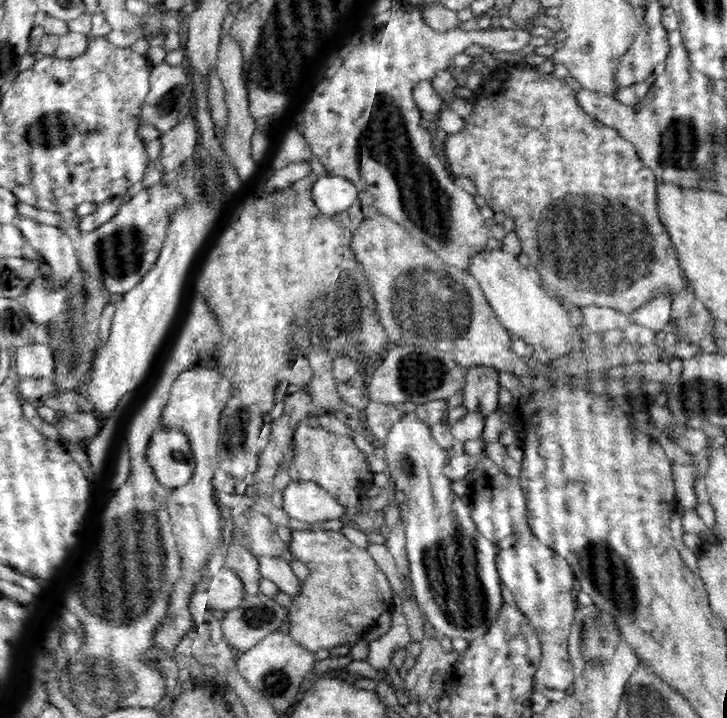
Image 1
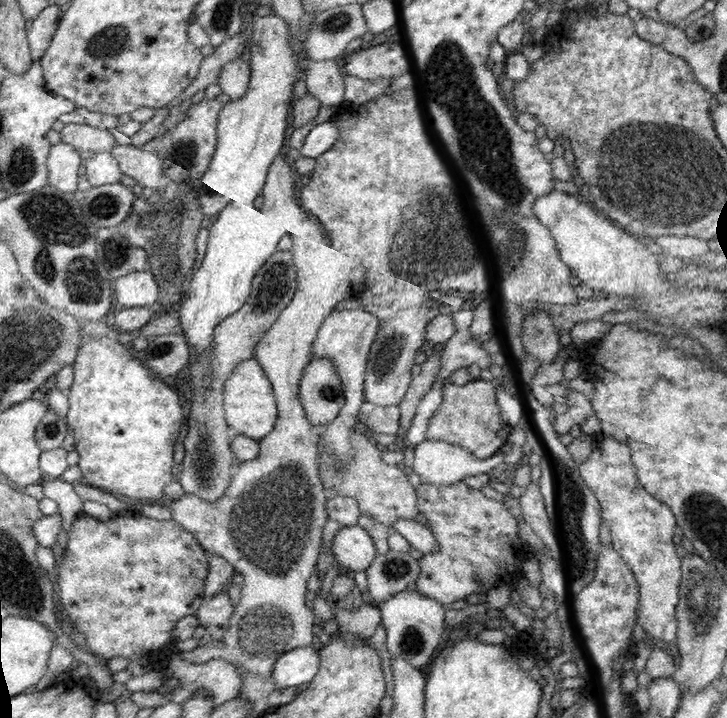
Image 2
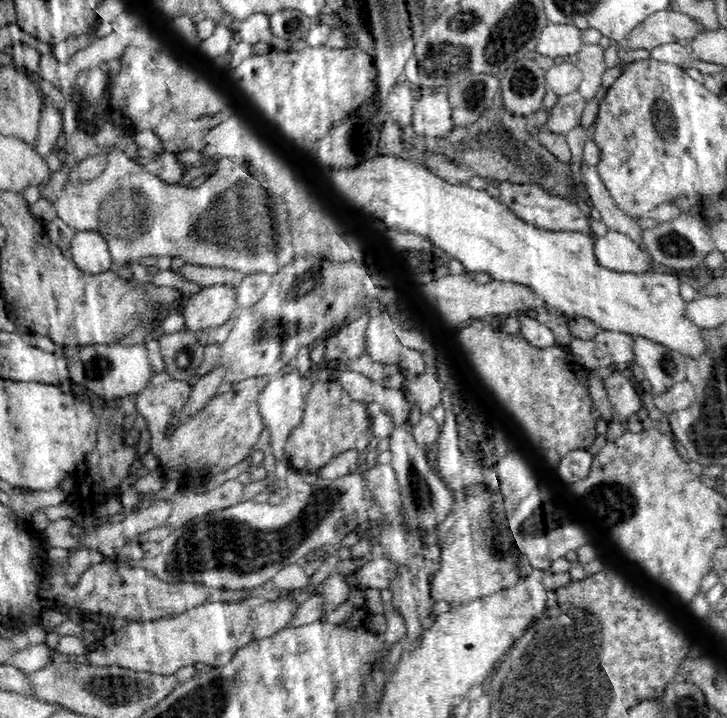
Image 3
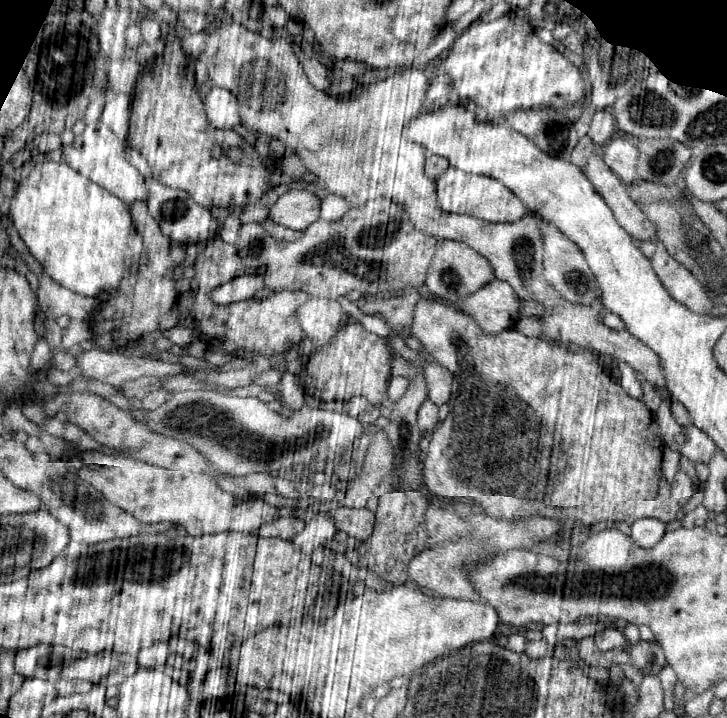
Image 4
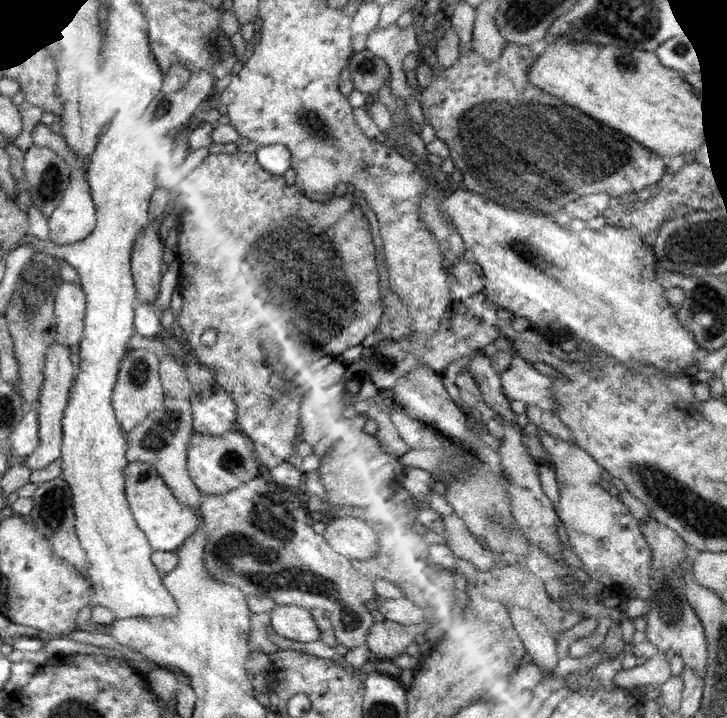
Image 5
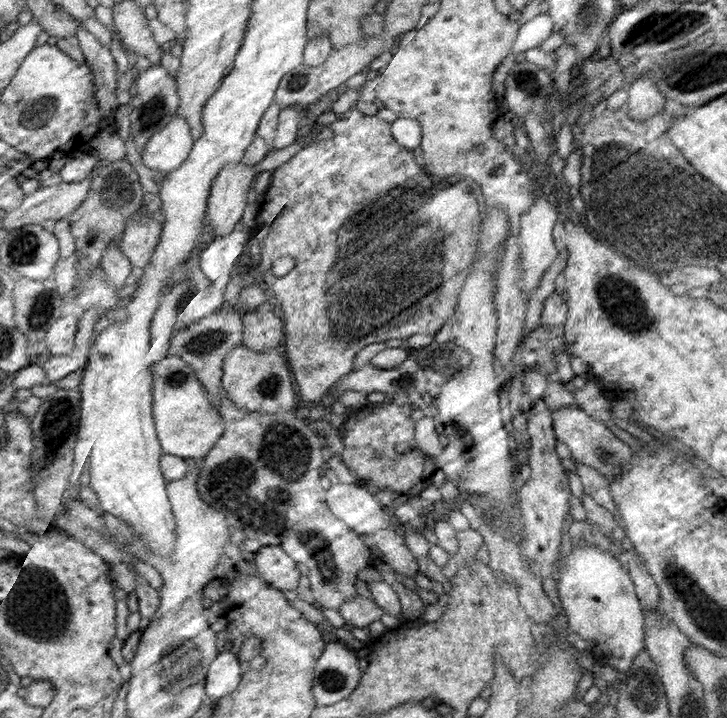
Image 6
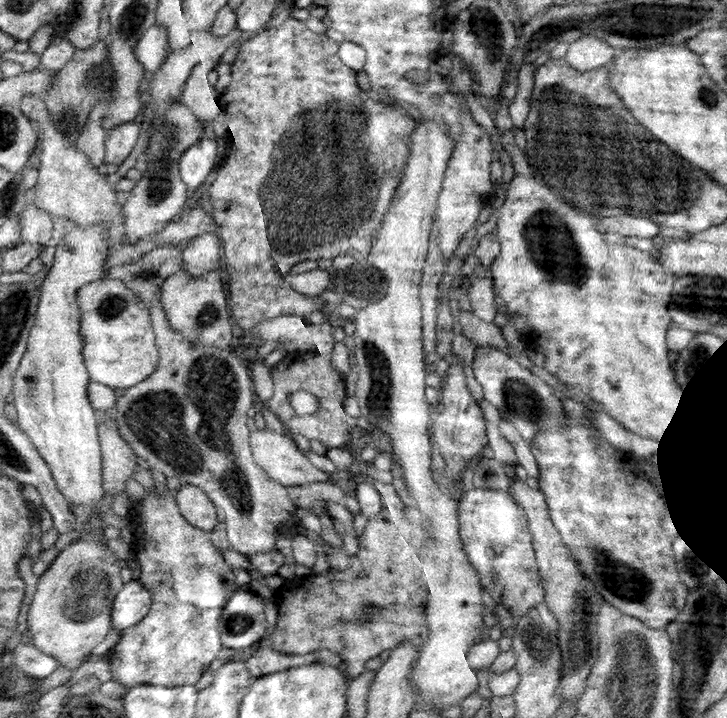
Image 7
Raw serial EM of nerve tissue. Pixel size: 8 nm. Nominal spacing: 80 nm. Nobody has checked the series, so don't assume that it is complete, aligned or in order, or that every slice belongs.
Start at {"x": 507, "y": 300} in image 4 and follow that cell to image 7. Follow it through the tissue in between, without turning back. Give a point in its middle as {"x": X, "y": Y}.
{"x": 200, "y": 255}

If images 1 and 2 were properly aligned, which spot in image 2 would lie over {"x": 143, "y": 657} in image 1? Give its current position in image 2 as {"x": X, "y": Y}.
{"x": 304, "y": 599}

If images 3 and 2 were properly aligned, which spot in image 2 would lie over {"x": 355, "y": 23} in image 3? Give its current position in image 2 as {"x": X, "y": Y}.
{"x": 45, "y": 371}

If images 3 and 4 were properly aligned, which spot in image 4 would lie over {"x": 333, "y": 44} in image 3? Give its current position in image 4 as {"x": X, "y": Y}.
{"x": 569, "y": 48}

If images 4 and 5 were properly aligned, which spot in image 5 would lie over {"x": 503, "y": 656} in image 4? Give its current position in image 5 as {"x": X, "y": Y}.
{"x": 468, "y": 168}

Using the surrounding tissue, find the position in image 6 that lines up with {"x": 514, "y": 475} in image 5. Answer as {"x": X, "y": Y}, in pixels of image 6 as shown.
{"x": 539, "y": 510}

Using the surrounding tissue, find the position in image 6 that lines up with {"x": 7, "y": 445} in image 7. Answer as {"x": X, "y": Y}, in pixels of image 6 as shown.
{"x": 81, "y": 526}

